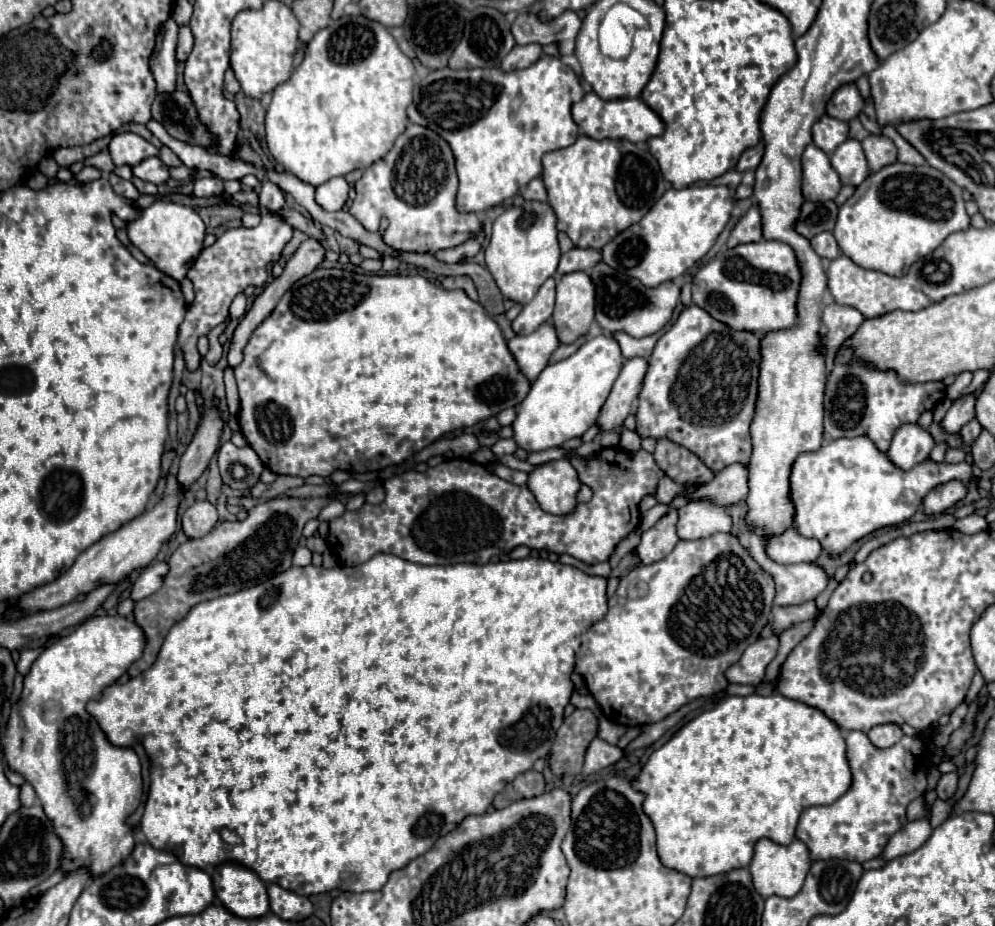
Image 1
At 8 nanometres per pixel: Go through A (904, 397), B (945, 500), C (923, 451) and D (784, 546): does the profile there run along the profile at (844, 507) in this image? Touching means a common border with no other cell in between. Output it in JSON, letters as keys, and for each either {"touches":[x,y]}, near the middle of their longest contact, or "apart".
{"A":{"touches":[856,436]},"B":{"touches":[943,483]},"C":{"touches":[901,467]},"D":{"touches":[809,536]}}

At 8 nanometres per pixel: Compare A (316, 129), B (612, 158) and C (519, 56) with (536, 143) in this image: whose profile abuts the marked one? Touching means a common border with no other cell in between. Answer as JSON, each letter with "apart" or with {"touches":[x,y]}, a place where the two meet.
{"A":{"touches":[411,101]},"B":{"touches":[555,149]},"C":{"touches":[520,69]}}

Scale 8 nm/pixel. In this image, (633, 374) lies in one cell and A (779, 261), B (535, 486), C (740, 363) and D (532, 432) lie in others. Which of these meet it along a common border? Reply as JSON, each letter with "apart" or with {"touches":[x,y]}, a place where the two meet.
{"A":"apart","B":"apart","C":{"touches":[643,381]},"D":{"touches":[610,391]}}

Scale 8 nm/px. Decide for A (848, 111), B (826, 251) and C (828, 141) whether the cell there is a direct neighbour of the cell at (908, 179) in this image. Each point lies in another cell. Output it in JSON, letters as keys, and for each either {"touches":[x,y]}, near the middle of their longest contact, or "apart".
{"A":"apart","B":{"touches":[837,242]},"C":"apart"}

